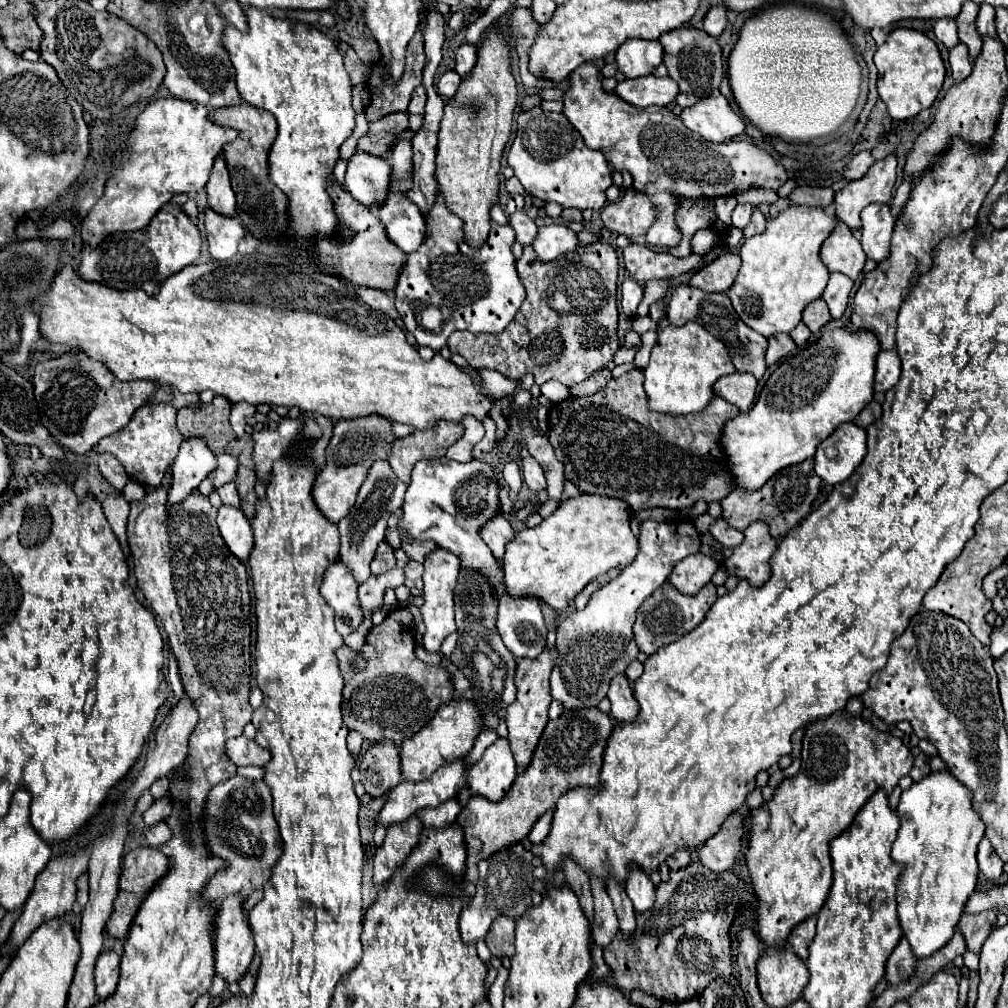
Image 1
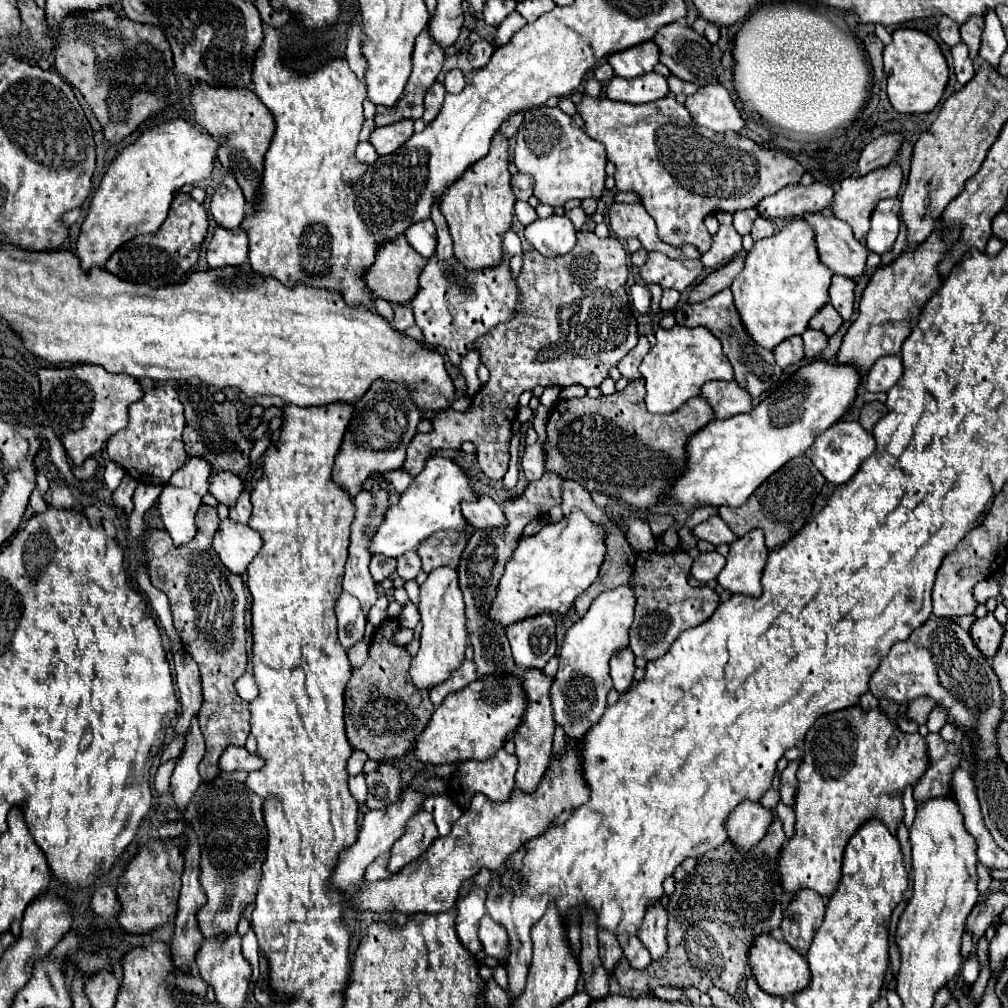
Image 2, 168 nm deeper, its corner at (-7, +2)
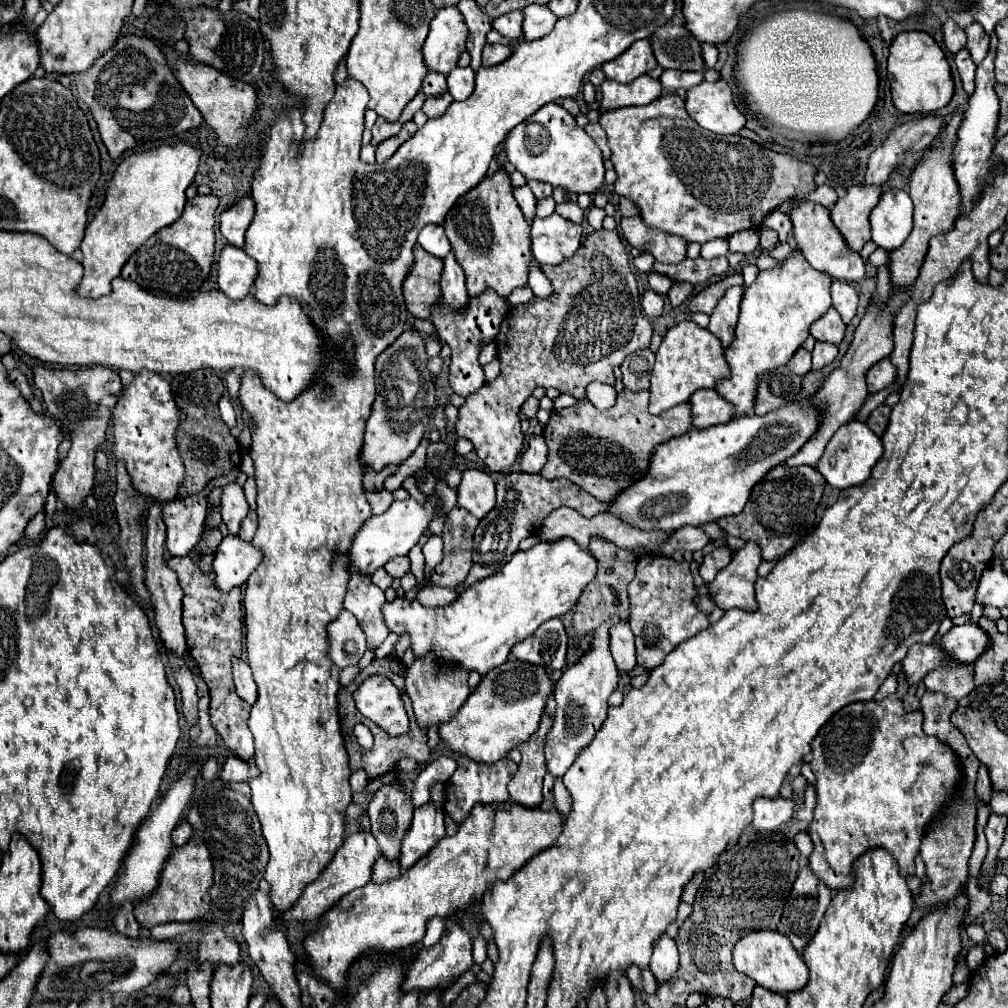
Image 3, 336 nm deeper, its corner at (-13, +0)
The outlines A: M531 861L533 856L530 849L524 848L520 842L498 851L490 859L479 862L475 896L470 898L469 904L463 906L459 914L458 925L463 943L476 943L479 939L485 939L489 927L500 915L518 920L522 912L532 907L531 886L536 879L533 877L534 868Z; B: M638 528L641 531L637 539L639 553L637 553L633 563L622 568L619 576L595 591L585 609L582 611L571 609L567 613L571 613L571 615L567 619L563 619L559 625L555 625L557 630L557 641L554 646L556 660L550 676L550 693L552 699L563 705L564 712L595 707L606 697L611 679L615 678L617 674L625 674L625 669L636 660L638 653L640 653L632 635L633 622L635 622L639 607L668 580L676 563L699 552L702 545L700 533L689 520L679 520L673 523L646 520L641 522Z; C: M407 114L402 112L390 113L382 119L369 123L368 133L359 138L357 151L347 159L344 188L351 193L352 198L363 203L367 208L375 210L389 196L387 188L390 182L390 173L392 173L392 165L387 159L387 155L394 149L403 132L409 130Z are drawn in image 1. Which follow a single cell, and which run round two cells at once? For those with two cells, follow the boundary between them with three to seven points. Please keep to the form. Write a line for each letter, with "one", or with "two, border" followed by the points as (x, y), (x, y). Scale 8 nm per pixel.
A: one
B: one
C: two, border (357, 150), (372, 154), (386, 157)

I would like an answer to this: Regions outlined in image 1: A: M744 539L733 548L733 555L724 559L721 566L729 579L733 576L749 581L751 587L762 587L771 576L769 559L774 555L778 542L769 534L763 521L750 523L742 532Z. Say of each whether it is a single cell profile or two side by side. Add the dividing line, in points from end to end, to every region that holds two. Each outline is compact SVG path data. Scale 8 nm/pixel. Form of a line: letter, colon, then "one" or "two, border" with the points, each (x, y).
A: one

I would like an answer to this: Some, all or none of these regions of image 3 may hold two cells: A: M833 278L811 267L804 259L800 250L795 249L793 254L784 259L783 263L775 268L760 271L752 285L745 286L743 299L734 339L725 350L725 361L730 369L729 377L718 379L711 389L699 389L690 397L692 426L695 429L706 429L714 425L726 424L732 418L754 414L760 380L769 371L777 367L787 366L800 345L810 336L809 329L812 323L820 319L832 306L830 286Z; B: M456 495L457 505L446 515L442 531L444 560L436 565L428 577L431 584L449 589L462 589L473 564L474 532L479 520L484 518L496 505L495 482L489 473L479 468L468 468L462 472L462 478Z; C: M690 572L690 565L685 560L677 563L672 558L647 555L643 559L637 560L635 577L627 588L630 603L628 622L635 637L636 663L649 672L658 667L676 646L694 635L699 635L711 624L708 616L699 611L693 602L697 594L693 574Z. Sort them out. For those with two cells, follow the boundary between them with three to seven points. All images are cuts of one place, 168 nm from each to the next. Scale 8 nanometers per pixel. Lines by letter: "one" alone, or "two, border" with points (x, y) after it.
A: two, border (713, 387), (732, 406), (734, 417)
B: two, border (457, 504), (468, 510), (478, 520)
C: one

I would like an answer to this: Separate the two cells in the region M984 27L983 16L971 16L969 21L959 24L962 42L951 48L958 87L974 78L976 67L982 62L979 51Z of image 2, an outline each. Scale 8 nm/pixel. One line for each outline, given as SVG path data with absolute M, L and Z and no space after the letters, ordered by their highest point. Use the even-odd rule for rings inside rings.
M971 16L966 23L959 24L959 32L962 42L969 48L969 56L975 66L979 66L982 60L979 57L981 36L985 27L983 16Z
M964 42L958 43L958 45L951 48L951 56L954 60L954 73L958 80L958 87L966 85L968 81L974 78L976 70L976 66L969 56L968 45Z

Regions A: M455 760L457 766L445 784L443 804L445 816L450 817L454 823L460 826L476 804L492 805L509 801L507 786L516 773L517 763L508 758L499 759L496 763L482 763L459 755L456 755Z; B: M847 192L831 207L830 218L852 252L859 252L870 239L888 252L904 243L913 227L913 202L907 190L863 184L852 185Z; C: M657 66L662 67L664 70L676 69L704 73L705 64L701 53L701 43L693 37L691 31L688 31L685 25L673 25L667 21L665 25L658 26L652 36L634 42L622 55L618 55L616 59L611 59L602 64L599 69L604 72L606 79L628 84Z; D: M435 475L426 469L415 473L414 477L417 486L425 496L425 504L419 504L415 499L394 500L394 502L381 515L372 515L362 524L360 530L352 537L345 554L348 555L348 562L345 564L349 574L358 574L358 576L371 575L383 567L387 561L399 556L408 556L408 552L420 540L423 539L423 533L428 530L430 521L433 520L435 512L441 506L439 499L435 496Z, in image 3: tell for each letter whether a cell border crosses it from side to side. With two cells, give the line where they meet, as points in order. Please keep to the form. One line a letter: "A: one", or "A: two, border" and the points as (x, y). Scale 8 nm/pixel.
A: one
B: two, border (883, 188), (878, 201), (869, 213), (871, 238)
C: two, border (649, 38), (651, 51), (658, 65)
D: one

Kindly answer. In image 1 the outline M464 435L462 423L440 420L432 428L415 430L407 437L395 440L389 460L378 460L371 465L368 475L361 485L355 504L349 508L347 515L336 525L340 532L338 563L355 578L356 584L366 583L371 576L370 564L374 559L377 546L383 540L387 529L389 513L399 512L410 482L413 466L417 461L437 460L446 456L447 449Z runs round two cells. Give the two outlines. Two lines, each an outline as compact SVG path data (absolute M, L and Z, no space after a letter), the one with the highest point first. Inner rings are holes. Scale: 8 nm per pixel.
M440 420L432 428L415 430L407 437L395 440L388 460L400 481L409 484L417 461L437 460L446 456L447 449L464 435L462 423Z
M388 460L375 461L361 485L355 504L349 508L347 515L336 523L340 532L338 563L355 578L356 584L366 583L367 578L372 575L371 560L374 559L377 546L383 542L388 531L389 513L399 512L406 490L407 484L395 476Z

